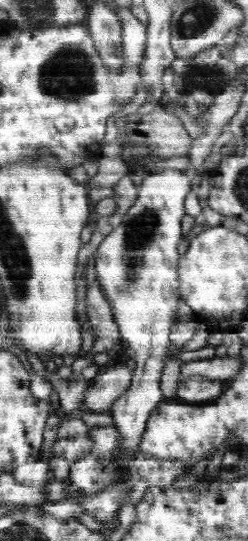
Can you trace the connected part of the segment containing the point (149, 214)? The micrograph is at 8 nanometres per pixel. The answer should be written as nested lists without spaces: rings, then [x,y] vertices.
[[[158,170],[150,173],[140,186],[140,194],[134,206],[131,206],[123,216],[118,227],[114,228],[99,244],[95,252],[95,274],[104,297],[112,307],[112,315],[119,329],[120,341],[126,344],[130,358],[136,362],[134,375],[128,390],[112,402],[115,429],[121,438],[122,453],[127,457],[133,453],[146,431],[152,411],[162,402],[160,377],[162,375],[166,355],[170,346],[170,332],[177,324],[178,304],[181,300],[180,279],[178,279],[178,244],[183,236],[181,222],[184,218],[184,199],[190,192],[190,178],[180,170]]]

